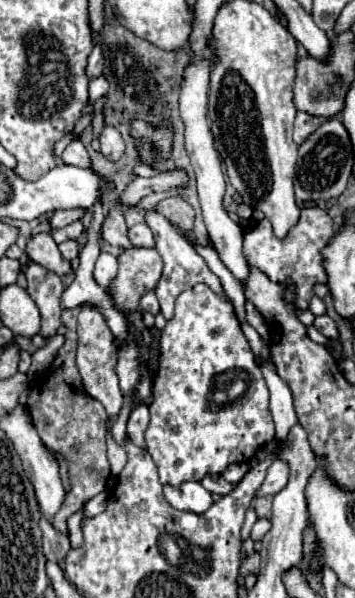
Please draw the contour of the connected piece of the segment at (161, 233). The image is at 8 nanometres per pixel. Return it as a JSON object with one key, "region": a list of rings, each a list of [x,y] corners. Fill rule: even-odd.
{"region":[[[148,211],[146,223],[150,225],[150,229],[152,229],[154,237],[156,237],[156,251],[160,253],[160,257],[162,257],[162,261],[164,261],[164,271],[162,271],[160,283],[156,285],[156,297],[158,297],[158,301],[160,301],[160,309],[162,309],[162,315],[164,315],[166,319],[172,317],[172,309],[174,309],[176,297],[178,297],[182,291],[192,289],[192,287],[196,285],[196,281],[198,281],[198,283],[206,283],[216,295],[220,295],[224,301],[230,303],[230,299],[228,299],[228,295],[226,295],[226,291],[224,291],[220,279],[208,269],[208,265],[204,263],[204,259],[192,249],[192,245],[184,239],[184,235],[176,233],[176,229],[172,227],[172,223],[170,223],[166,217],[162,217],[158,211]]]}

